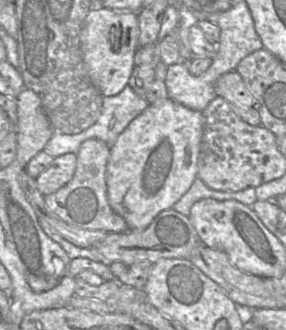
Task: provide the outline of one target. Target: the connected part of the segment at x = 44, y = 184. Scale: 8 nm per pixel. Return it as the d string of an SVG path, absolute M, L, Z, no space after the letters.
M73 153L54 157L50 165L35 178L39 191L45 196L66 185L74 175L76 163L77 157Z

